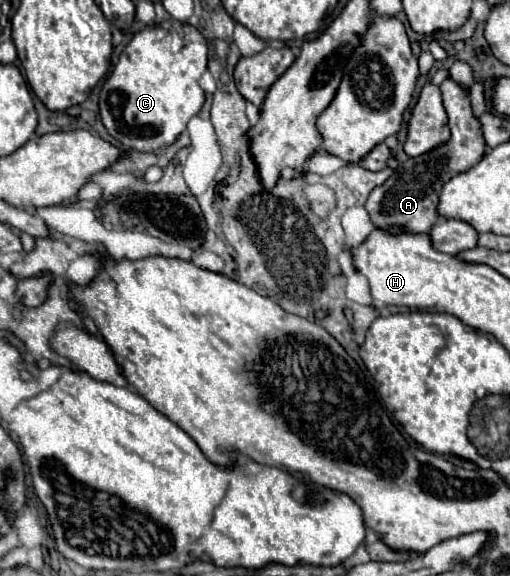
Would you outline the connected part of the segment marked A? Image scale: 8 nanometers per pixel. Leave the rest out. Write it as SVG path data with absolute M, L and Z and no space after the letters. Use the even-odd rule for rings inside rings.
M447 78L441 84L441 94L443 94L443 104L449 116L449 128L451 128L451 140L427 154L421 154L415 158L413 168L403 166L399 168L385 184L377 186L367 202L365 210L369 212L371 222L375 228L391 232L397 228L399 232L409 232L409 234L427 234L431 226L439 220L439 192L445 182L449 182L453 176L467 172L471 166L475 166L483 154L485 154L485 140L483 132L479 128L479 120L471 112L469 104L469 94L461 90L457 82ZM415 172L415 176L413 176Z

